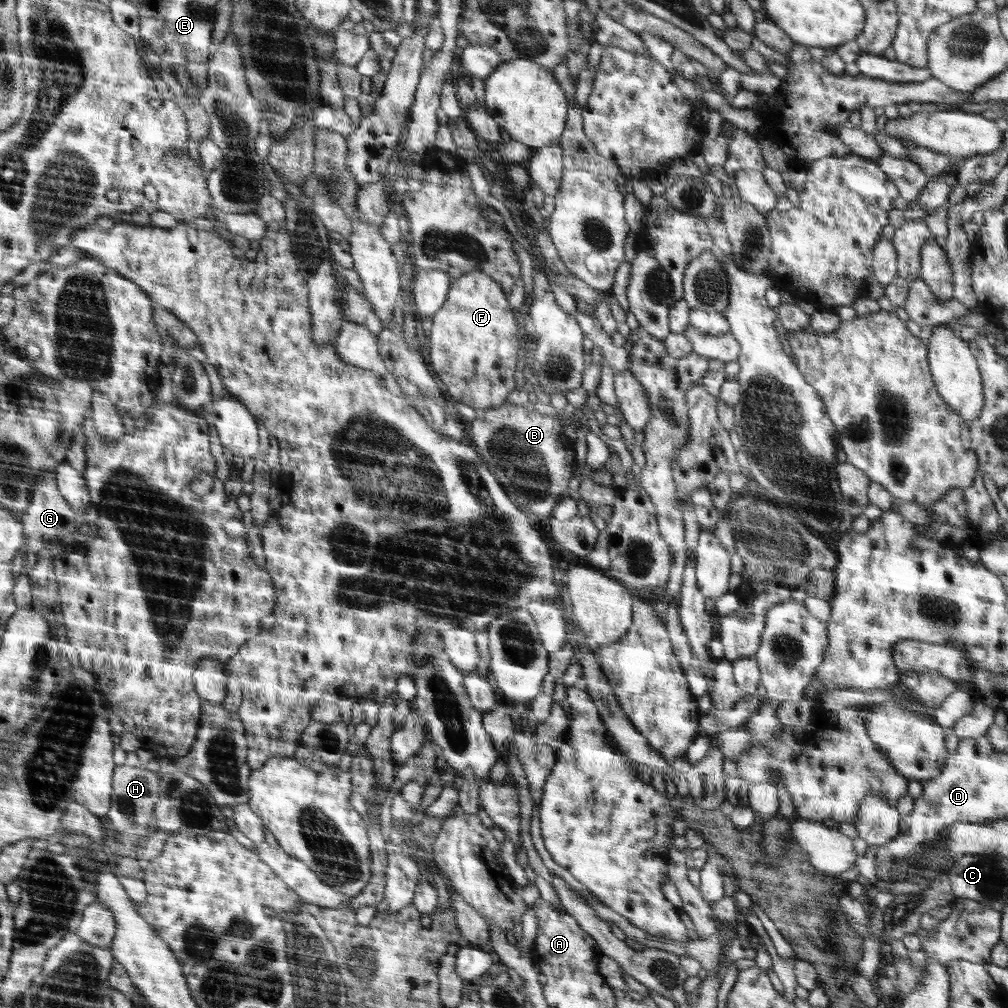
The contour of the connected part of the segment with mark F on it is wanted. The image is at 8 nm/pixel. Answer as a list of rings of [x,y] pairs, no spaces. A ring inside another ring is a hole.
[[[467,272],[459,276],[451,284],[452,296],[439,312],[433,315],[433,325],[430,334],[430,348],[428,358],[430,366],[437,376],[437,381],[443,382],[448,388],[448,394],[472,408],[488,410],[496,408],[505,402],[504,398],[514,390],[514,370],[518,364],[518,346],[520,346],[520,332],[516,326],[516,318],[508,306],[507,294],[499,281],[483,272]]]

